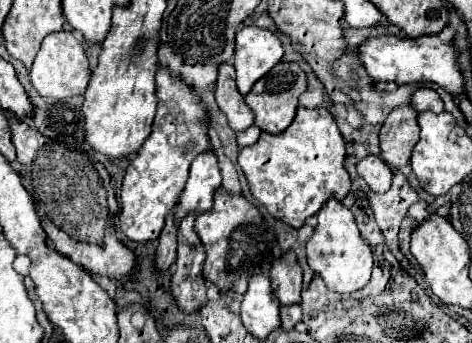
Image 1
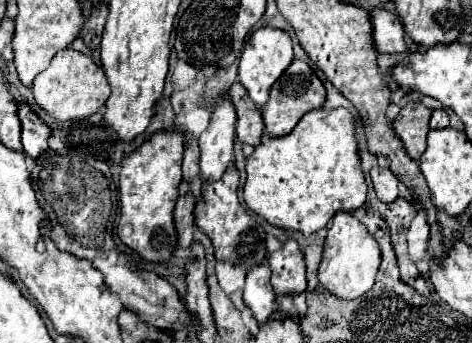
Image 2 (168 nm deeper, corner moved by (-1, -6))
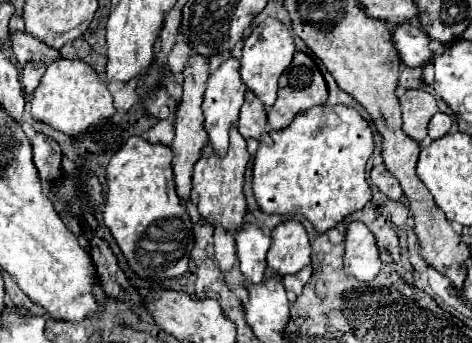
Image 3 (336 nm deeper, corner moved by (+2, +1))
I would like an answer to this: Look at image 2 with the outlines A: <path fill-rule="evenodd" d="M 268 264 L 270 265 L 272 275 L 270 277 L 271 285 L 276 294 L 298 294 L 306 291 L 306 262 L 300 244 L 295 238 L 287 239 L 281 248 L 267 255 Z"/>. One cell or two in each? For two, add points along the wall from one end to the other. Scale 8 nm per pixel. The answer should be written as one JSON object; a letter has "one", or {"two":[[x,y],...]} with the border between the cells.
{"A":"one"}

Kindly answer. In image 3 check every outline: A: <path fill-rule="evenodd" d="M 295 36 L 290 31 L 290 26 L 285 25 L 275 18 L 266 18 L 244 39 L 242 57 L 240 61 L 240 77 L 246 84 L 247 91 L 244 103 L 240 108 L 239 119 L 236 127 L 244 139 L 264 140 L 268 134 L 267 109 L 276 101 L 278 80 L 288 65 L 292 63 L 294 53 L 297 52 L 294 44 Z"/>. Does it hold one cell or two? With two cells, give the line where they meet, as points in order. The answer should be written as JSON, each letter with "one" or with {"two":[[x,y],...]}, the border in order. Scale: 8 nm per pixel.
{"A":{"two":[[247,90],[249,89],[263,103],[266,109]]}}

